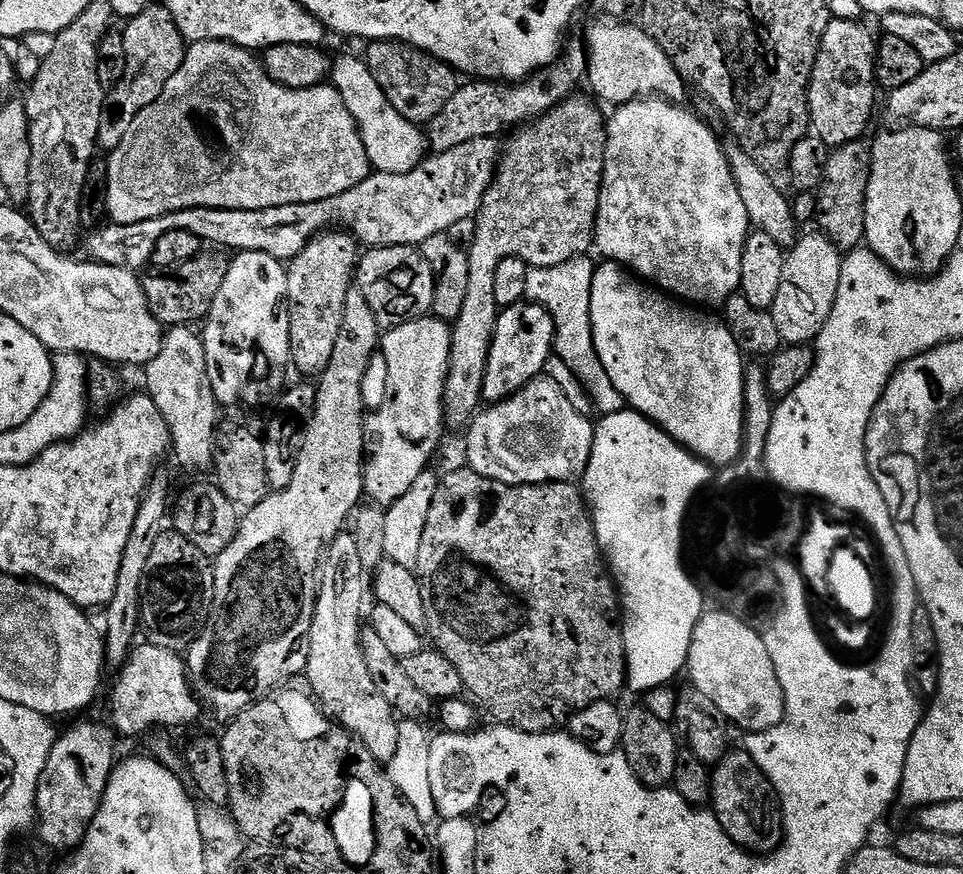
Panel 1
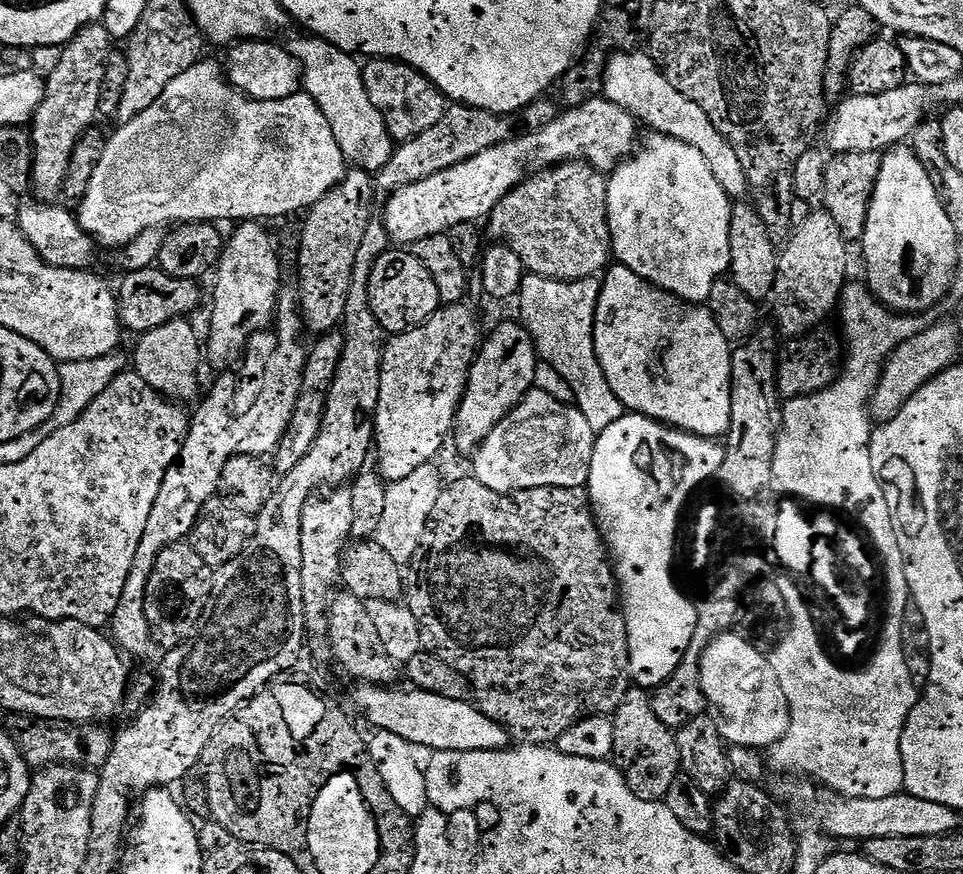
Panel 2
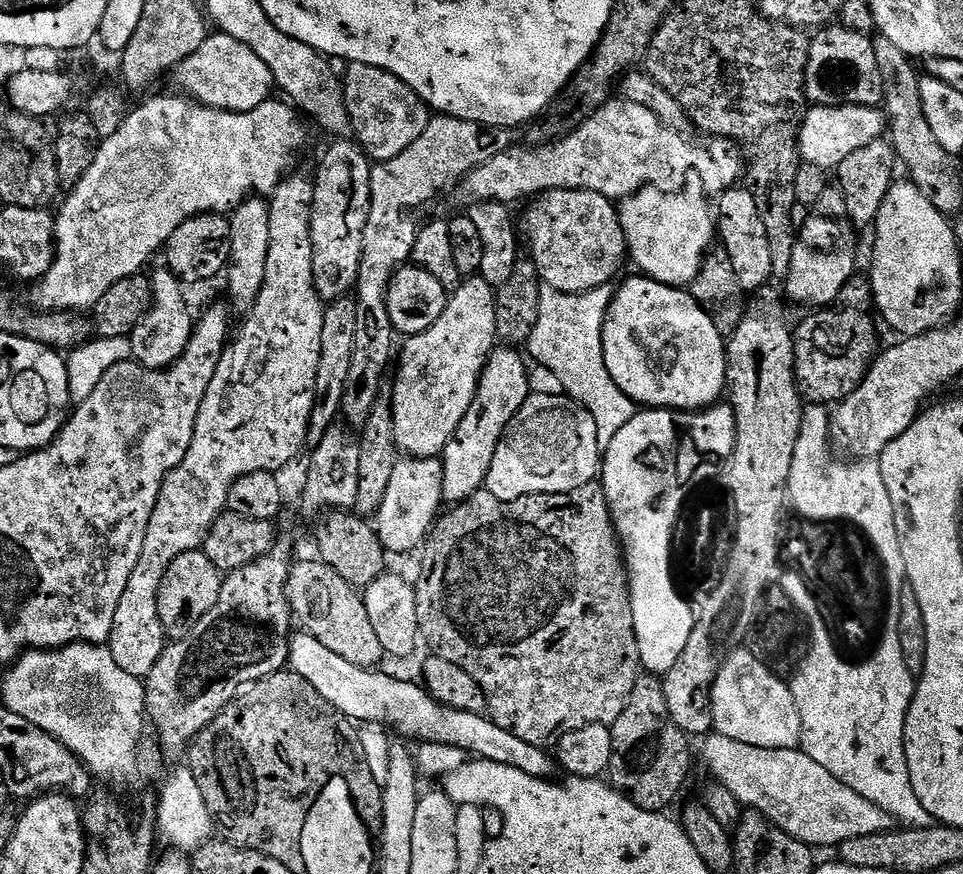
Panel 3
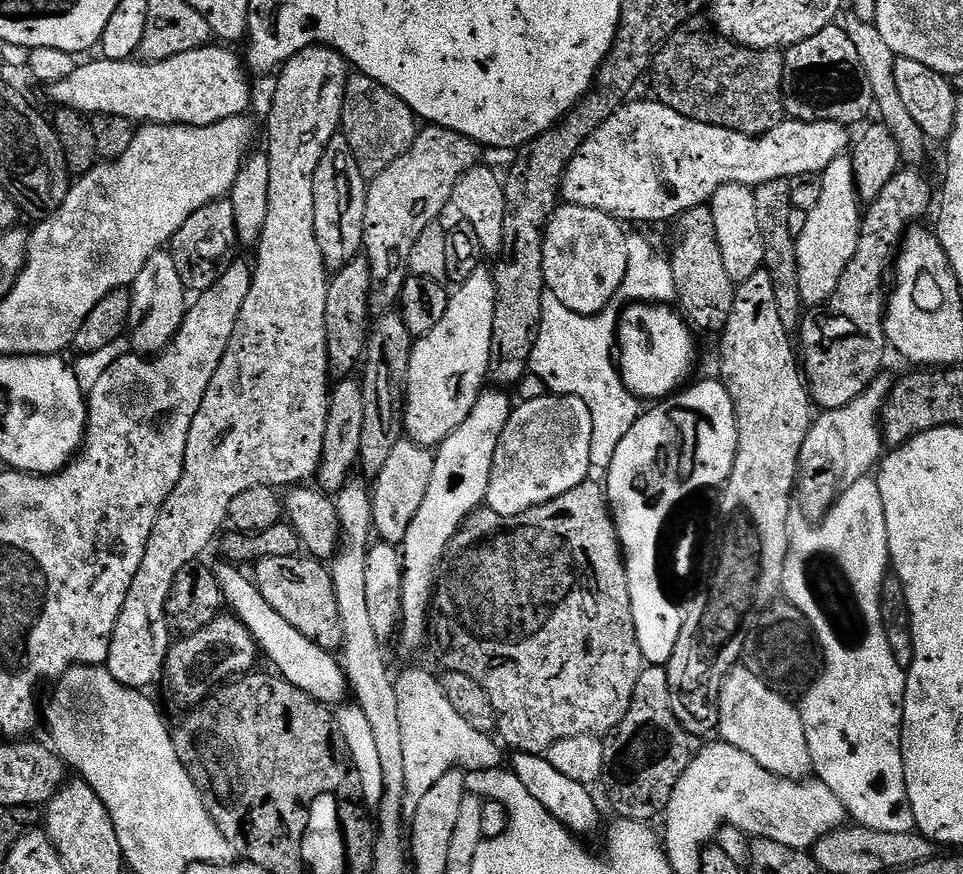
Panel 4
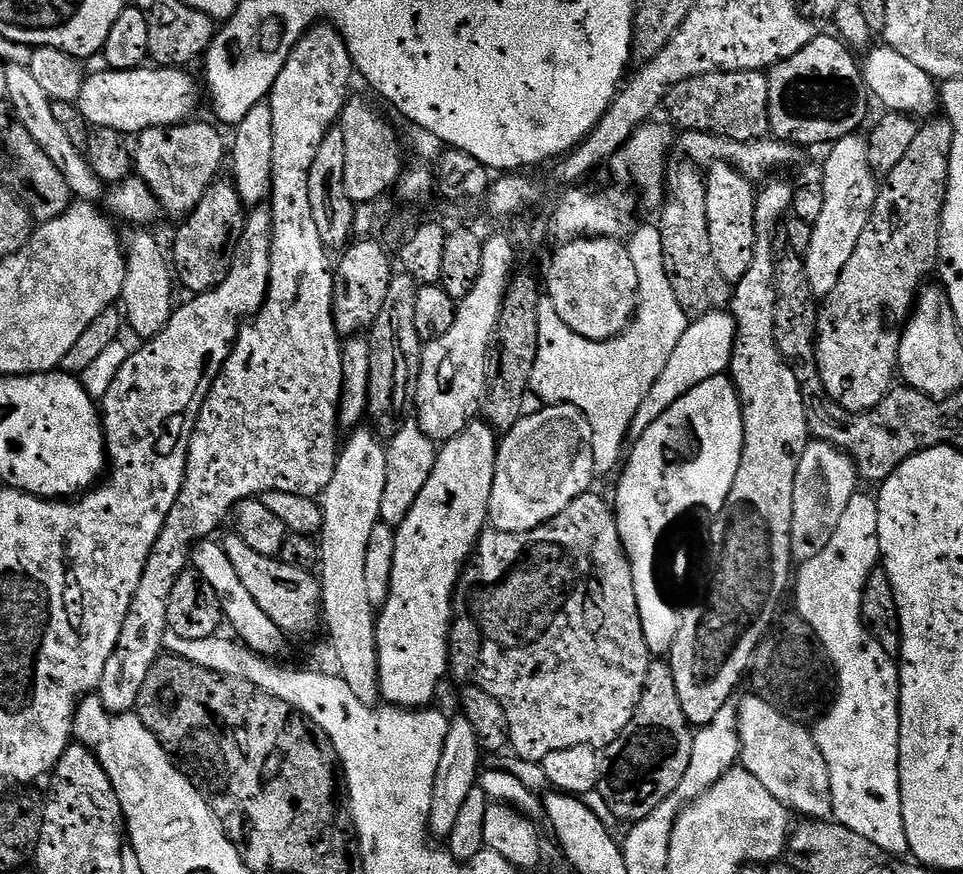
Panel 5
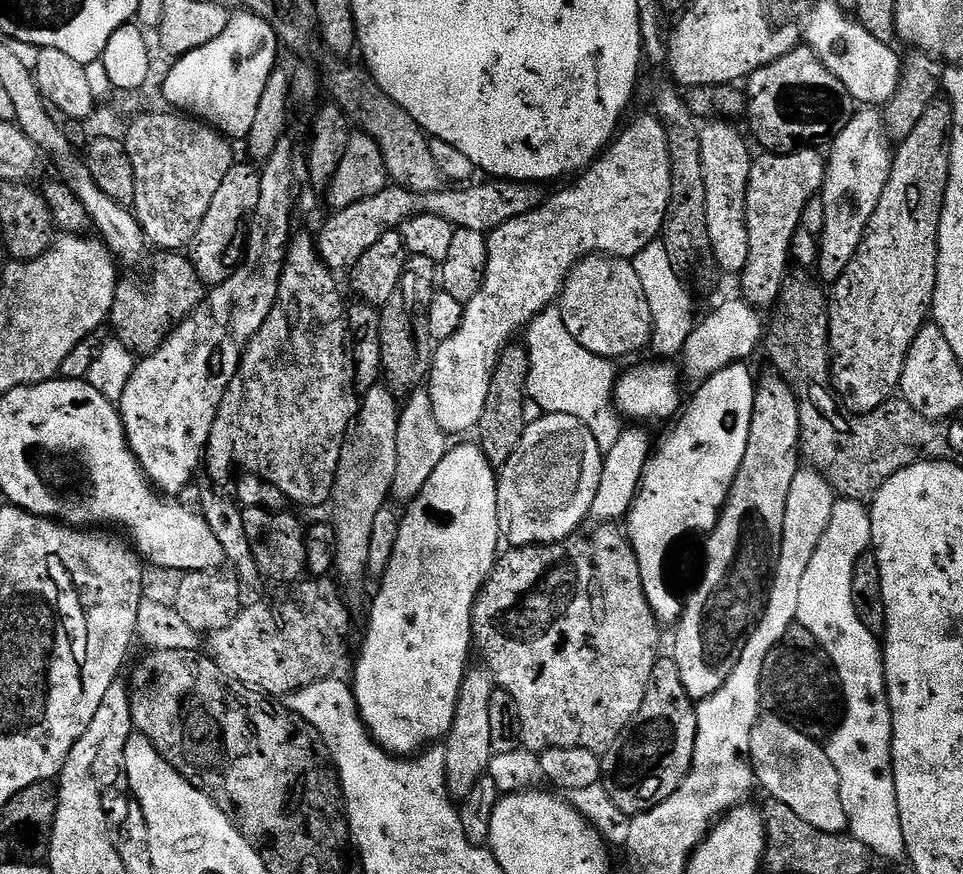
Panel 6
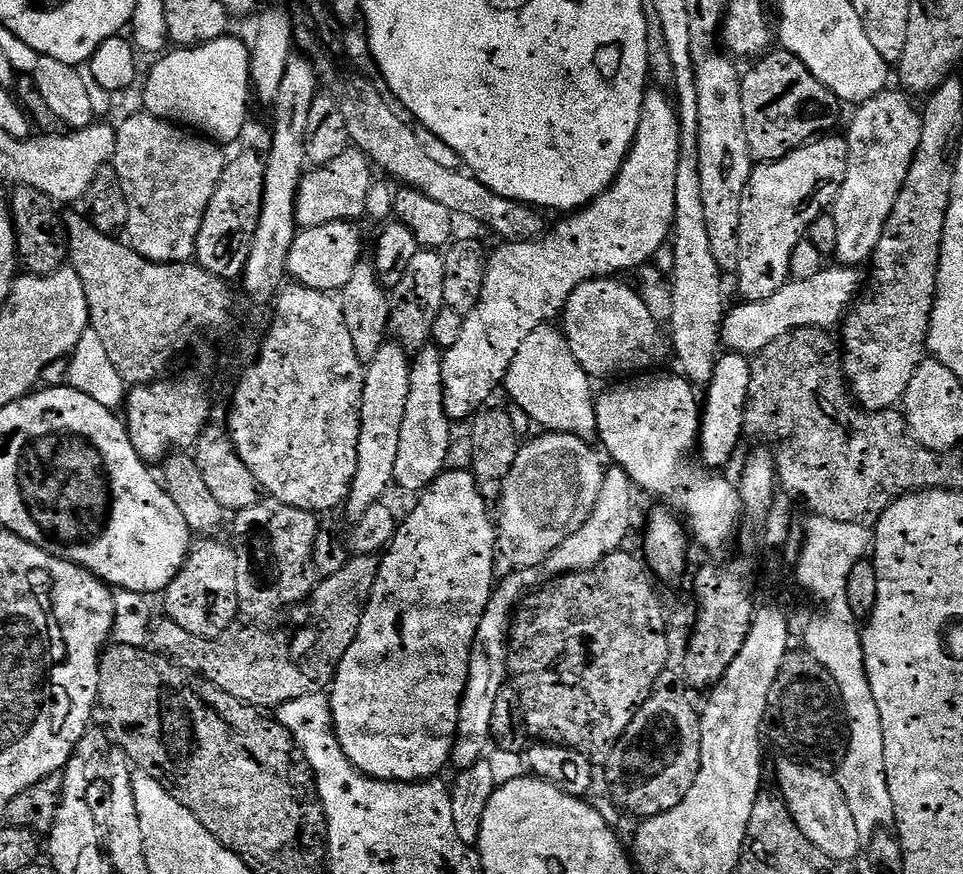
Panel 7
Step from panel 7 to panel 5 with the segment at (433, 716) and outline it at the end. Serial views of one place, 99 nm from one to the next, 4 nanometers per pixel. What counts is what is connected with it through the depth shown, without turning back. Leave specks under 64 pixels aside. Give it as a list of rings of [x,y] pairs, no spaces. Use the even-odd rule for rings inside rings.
[[[473,419],[437,451],[436,465],[426,486],[422,486],[422,494],[414,498],[410,514],[406,514],[404,521],[395,529],[396,545],[390,574],[390,590],[376,617],[379,695],[385,696],[384,700],[389,705],[412,708],[429,705],[440,679],[444,675],[447,677],[450,672],[448,646],[454,619],[452,602],[456,595],[456,583],[460,581],[460,573],[463,572],[481,532],[485,531],[490,520],[488,503],[490,490],[494,486],[498,433],[491,424],[480,420]]]

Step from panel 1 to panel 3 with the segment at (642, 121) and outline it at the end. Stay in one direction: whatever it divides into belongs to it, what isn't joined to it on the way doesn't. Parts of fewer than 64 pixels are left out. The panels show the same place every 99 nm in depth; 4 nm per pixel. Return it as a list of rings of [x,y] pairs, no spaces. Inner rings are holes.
[[[696,178],[689,179],[680,191],[671,194],[662,192],[659,188],[646,187],[640,189],[635,196],[626,197],[619,205],[618,211],[631,263],[633,260],[643,275],[660,284],[668,284],[672,288],[691,285],[702,266],[704,257],[708,255],[718,236],[718,220],[714,215],[713,205],[711,208],[707,199],[709,200],[709,197]]]

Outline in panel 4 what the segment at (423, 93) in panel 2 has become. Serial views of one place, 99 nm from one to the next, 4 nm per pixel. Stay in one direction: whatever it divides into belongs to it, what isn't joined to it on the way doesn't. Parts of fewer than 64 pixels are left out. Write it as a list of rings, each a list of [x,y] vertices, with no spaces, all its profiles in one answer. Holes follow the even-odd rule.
[[[363,74],[349,75],[340,122],[342,135],[350,142],[350,150],[355,156],[355,161],[358,162],[359,172],[366,180],[382,174],[382,171],[386,170],[391,162],[400,158],[406,150],[410,150],[418,131],[418,117],[415,112],[410,110],[410,106],[406,106],[406,102],[402,102],[402,98],[398,98],[398,94],[386,90],[386,86],[374,82],[374,78]]]

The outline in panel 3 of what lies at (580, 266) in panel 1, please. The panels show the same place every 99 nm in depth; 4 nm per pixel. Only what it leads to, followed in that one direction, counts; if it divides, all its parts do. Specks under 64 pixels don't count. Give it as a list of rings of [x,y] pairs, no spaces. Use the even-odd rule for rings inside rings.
[[[603,284],[588,292],[559,292],[551,286],[540,289],[538,320],[526,341],[527,355],[535,363],[550,370],[562,382],[564,395],[581,404],[598,426],[598,442],[606,446],[634,418],[638,405],[610,378],[602,350],[602,330],[614,291],[612,284]]]

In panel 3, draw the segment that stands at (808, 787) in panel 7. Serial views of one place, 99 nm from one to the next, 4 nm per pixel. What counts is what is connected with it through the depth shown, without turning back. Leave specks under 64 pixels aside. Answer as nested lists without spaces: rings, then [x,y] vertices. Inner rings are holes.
[[[732,650],[724,657],[716,681],[712,687],[712,722],[715,731],[726,738],[746,742],[746,746],[763,748],[800,748],[802,722],[798,718],[798,706],[792,697],[791,687],[775,676],[773,669],[765,664],[755,651]]]

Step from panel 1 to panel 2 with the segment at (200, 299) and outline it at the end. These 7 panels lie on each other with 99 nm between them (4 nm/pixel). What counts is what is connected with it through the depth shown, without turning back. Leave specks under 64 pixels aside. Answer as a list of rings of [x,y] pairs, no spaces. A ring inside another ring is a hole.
[[[157,267],[143,268],[123,275],[124,280],[116,290],[119,320],[128,331],[141,336],[166,322],[191,317],[200,304],[200,284],[194,280],[170,278]]]

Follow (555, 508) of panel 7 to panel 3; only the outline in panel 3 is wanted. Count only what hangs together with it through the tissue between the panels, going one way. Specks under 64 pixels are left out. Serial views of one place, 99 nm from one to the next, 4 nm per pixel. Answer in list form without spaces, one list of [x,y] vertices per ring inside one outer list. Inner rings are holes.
[[[532,394],[506,426],[494,450],[494,460],[490,462],[490,470],[484,479],[484,488],[499,500],[517,500],[523,496],[538,494],[562,494],[578,490],[578,486],[593,483],[601,472],[602,445],[598,442],[598,426],[594,426],[594,418],[590,418],[588,411],[565,395]]]

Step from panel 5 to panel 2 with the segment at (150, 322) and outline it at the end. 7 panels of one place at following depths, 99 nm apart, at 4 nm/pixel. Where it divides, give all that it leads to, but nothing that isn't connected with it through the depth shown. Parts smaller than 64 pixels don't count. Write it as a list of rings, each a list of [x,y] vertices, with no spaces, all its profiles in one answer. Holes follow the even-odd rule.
[[[188,318],[177,319],[145,332],[136,340],[136,353],[131,353],[130,356],[134,370],[142,378],[142,382],[173,402],[195,401],[201,395],[202,340],[201,337],[200,340],[196,337],[192,322]]]

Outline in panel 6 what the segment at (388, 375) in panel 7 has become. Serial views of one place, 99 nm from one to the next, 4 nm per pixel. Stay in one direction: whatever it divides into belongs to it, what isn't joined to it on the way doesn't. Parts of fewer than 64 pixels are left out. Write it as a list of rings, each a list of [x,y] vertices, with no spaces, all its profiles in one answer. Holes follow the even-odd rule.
[[[383,383],[363,393],[356,410],[356,419],[348,429],[340,465],[336,475],[336,489],[332,492],[330,523],[336,530],[336,562],[334,572],[345,585],[366,580],[370,529],[378,510],[389,503],[394,482],[394,466],[398,462],[398,422],[401,405],[398,397]]]

